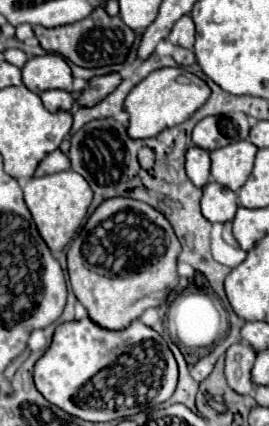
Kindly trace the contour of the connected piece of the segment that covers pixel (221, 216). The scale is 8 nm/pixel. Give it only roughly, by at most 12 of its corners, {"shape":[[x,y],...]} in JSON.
{"shape":[[210,181],[202,215],[210,223],[232,221],[238,211],[234,191]]}

